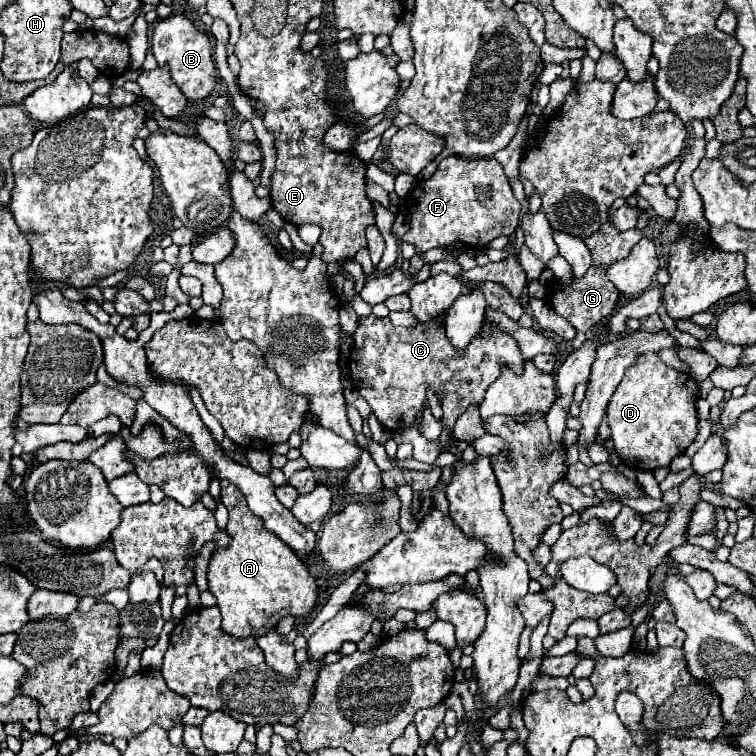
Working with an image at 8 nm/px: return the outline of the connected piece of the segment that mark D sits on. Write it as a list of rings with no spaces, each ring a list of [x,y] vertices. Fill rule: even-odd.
[[[646,353],[630,365],[608,403],[608,427],[612,431],[610,441],[614,443],[616,455],[630,469],[668,467],[676,455],[696,437],[696,399],[698,383],[668,365],[664,365],[656,353]]]

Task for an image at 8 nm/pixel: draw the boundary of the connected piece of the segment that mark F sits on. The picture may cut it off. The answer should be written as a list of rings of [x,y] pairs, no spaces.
[[[450,155],[442,159],[436,173],[412,189],[406,205],[410,231],[402,241],[412,243],[418,253],[438,245],[446,247],[454,241],[486,247],[490,239],[512,235],[520,217],[520,203],[512,193],[502,165],[494,157],[468,161],[458,155]]]

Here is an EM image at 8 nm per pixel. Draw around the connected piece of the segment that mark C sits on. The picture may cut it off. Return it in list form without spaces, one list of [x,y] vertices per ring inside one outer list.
[[[368,315],[360,317],[358,321],[358,327],[354,331],[354,347],[350,353],[350,375],[358,393],[367,401],[376,419],[392,433],[408,429],[416,421],[416,415],[424,409],[424,403],[428,401],[428,391],[432,391],[434,395],[442,395],[444,417],[440,419],[440,425],[442,429],[452,431],[458,417],[470,405],[482,403],[486,387],[498,377],[498,373],[502,373],[504,365],[514,369],[514,373],[522,373],[524,357],[518,349],[518,343],[508,333],[502,333],[502,329],[498,329],[496,325],[490,325],[490,321],[482,321],[478,337],[470,341],[466,349],[458,351],[450,345],[450,339],[444,333],[444,325],[438,321],[418,323],[414,327],[394,327],[388,317],[380,319],[376,315]]]

